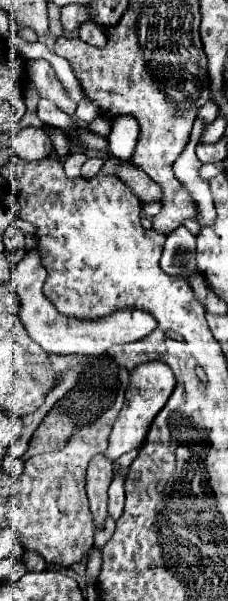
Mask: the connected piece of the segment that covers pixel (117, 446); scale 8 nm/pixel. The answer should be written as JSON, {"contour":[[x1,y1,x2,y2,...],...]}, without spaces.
{"contour":[[161,361,141,363,129,373,129,385,125,389,125,403,113,425,113,431,109,437,109,447,103,451,103,455,109,457,109,461,117,461,123,453,127,453,131,449,139,449,143,445,147,431,151,427,151,421,165,407,167,399,173,393,173,387,175,387,175,375,169,369,169,365,165,365]]}

